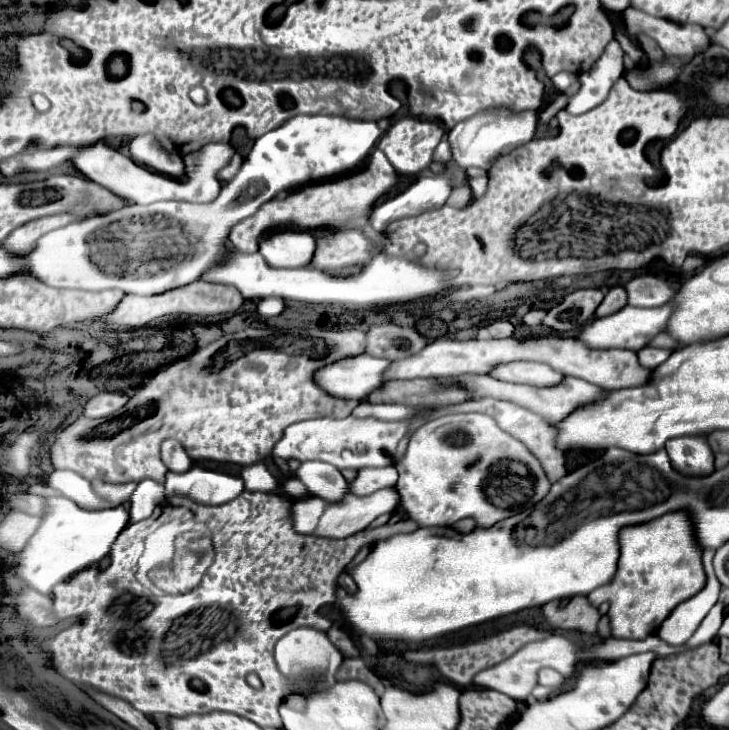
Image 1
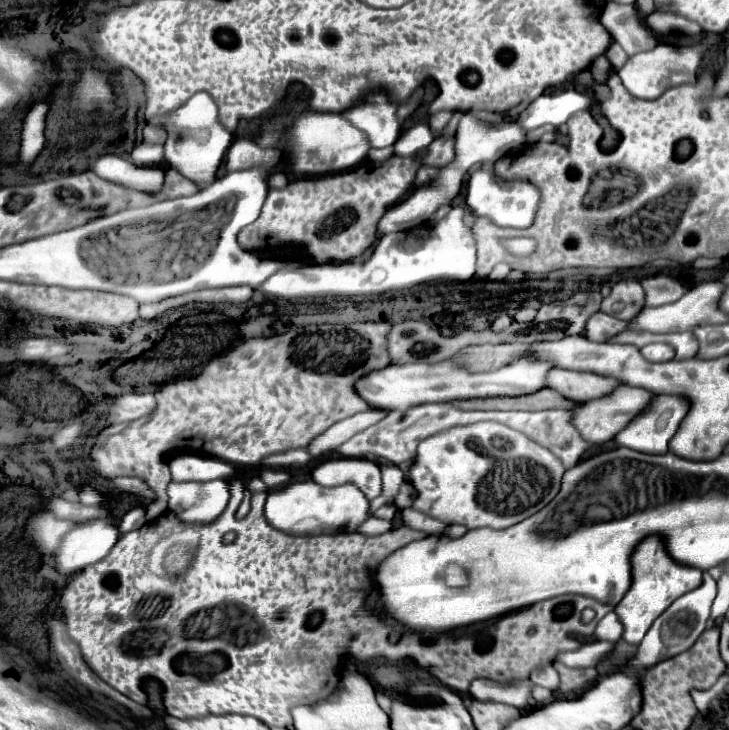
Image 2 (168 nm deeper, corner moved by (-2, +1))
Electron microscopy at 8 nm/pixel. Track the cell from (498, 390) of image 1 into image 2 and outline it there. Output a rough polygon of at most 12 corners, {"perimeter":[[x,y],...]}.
{"perimeter":[[618,386],[580,402],[572,424],[586,442],[608,442],[650,404],[644,388]]}

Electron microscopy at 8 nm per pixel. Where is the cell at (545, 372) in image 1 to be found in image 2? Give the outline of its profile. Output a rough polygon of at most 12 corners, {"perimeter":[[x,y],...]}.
{"perimeter":[[554,368],[546,386],[584,402],[610,394],[614,378]]}

